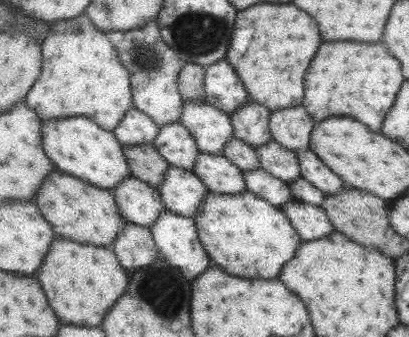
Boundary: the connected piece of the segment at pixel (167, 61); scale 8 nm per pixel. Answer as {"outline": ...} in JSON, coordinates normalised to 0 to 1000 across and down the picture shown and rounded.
{"outline":[[[374,53],[355,77],[301,95],[284,151],[320,220],[325,315],[372,350],[389,377],[438,359],[447,338],[450,303],[435,264],[435,220],[450,187],[438,154],[403,128],[384,53]]]}

